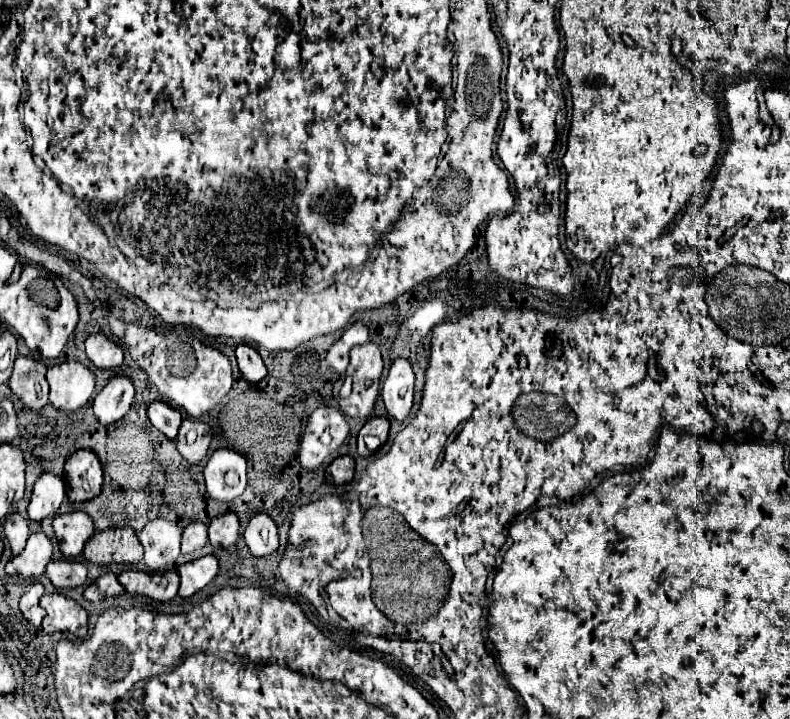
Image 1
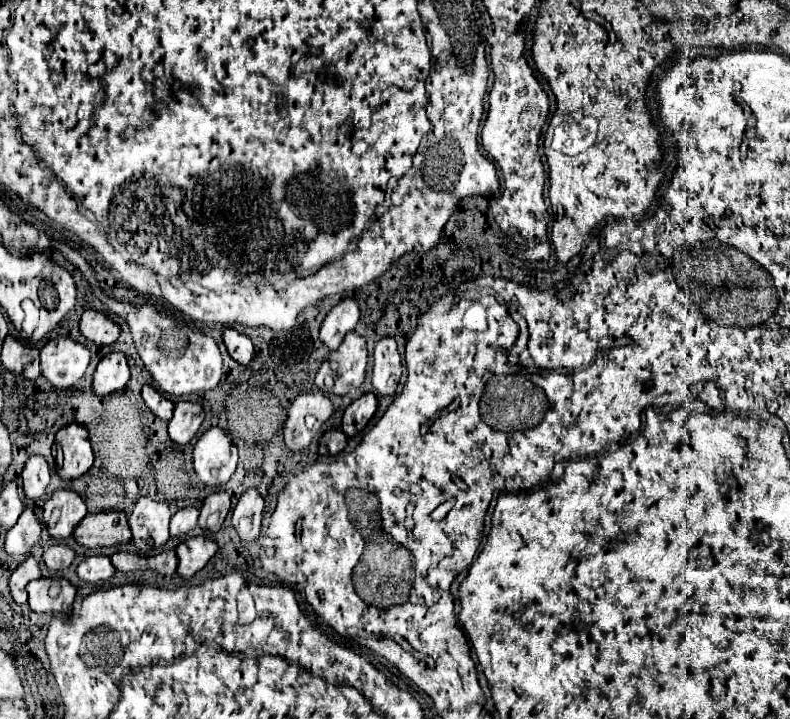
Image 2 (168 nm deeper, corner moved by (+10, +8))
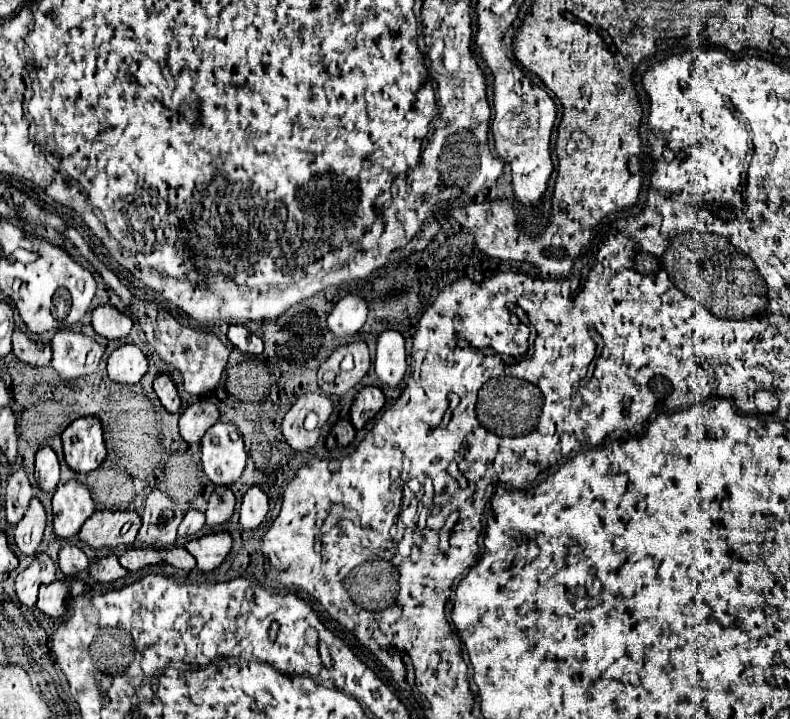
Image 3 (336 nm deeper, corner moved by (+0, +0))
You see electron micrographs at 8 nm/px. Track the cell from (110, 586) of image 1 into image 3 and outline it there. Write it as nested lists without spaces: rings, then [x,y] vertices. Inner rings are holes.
[[[107,555],[107,557],[93,561],[87,571],[95,581],[101,581],[101,583],[109,583],[109,581],[115,581],[115,579],[127,575],[127,571],[121,567],[117,555]]]

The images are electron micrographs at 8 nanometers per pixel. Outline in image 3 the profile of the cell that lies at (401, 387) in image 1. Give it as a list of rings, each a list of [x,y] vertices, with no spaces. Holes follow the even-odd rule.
[[[387,329],[377,337],[377,349],[375,349],[375,373],[377,377],[397,387],[407,371],[407,359],[405,359],[405,341],[399,331]]]

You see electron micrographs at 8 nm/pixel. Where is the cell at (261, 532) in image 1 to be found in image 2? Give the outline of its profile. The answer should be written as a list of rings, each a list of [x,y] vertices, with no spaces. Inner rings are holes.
[[[249,489],[241,495],[239,503],[233,509],[233,527],[239,533],[241,541],[255,541],[261,533],[263,521],[263,499],[255,489]]]

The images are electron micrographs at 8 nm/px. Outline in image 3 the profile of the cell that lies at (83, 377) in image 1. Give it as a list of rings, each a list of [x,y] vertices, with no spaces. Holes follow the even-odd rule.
[[[71,329],[57,331],[51,339],[51,345],[51,367],[61,375],[61,379],[77,379],[91,375],[105,353],[105,347],[101,343]]]

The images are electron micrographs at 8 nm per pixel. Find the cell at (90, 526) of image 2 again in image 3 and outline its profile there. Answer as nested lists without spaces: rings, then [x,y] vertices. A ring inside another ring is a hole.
[[[95,511],[79,531],[79,539],[93,549],[131,545],[139,533],[141,517],[135,511]]]

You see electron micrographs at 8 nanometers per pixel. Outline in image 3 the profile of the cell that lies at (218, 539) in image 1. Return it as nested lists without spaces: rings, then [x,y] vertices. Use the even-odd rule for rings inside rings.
[[[215,487],[215,491],[207,501],[207,511],[205,511],[207,527],[215,527],[229,521],[229,517],[233,515],[233,509],[235,509],[235,495],[231,493],[231,489]]]

